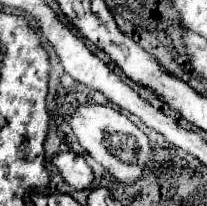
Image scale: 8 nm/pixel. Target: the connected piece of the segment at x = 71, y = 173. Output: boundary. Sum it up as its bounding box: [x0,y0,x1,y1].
[52,152,94,190]

